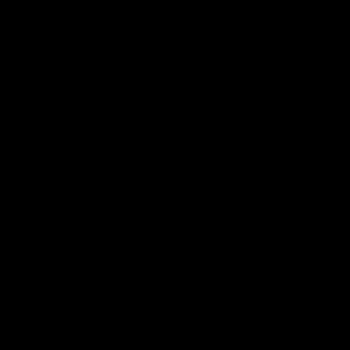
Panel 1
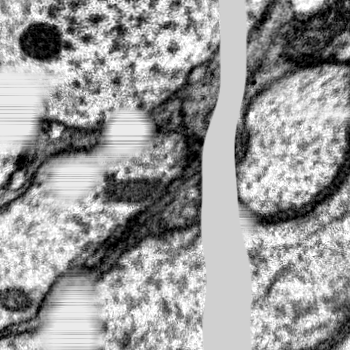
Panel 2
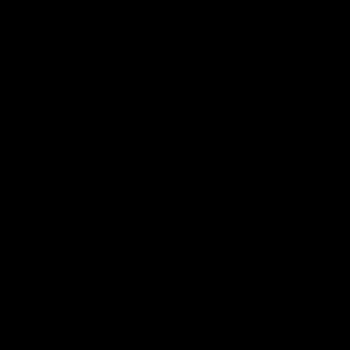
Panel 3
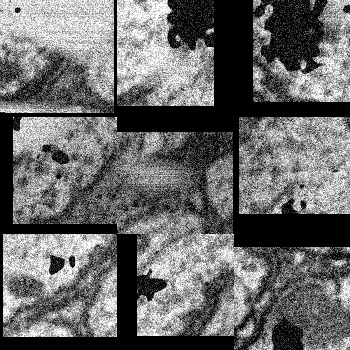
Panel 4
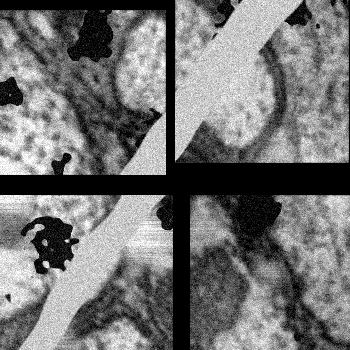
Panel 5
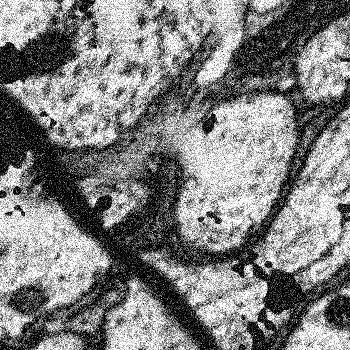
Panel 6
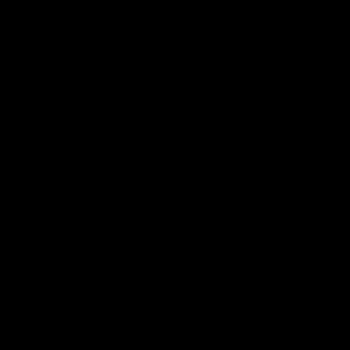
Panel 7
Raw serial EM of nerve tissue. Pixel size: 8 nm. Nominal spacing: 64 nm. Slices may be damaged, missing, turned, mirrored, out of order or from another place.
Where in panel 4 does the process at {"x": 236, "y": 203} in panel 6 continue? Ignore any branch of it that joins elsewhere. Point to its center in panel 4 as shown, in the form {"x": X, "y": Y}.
{"x": 138, "y": 7}

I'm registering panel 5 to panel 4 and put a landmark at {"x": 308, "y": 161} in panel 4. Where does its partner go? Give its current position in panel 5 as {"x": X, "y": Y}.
{"x": 344, "y": 228}

